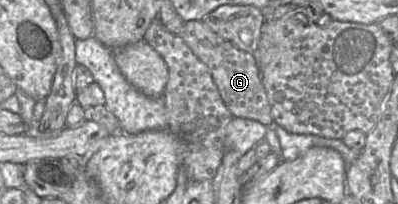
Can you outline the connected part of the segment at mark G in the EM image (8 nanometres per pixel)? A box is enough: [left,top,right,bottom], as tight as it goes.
[178,20,272,126]

